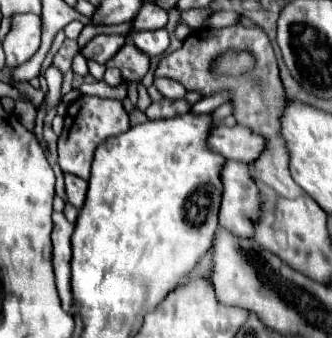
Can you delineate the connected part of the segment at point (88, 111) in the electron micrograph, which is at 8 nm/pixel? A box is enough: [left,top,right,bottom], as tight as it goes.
[58,95,129,179]

